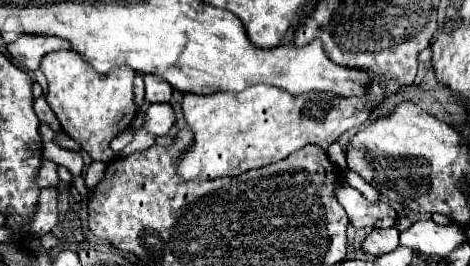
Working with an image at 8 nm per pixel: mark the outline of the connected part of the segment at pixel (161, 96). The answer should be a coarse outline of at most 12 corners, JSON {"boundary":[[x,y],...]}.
{"boundary":[[144,75],[146,101],[168,103],[172,87],[168,81]]}

